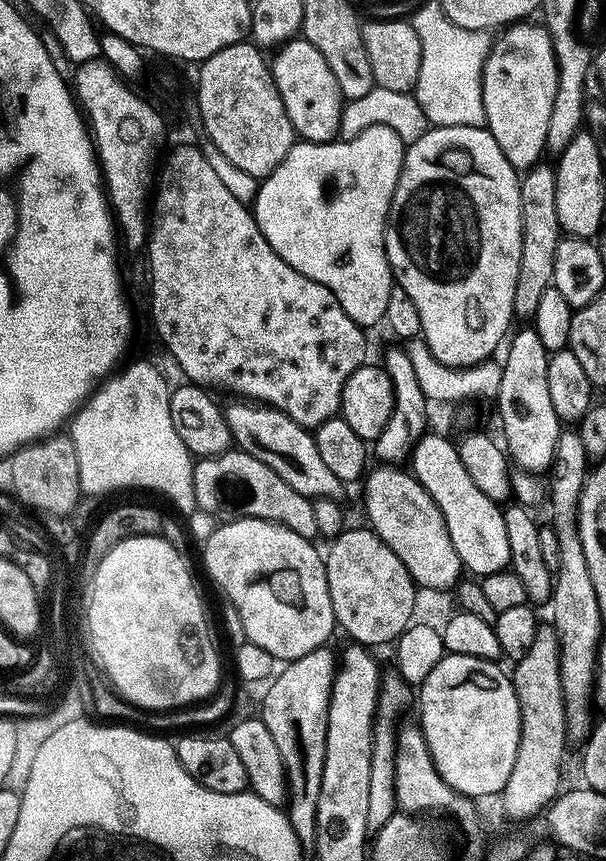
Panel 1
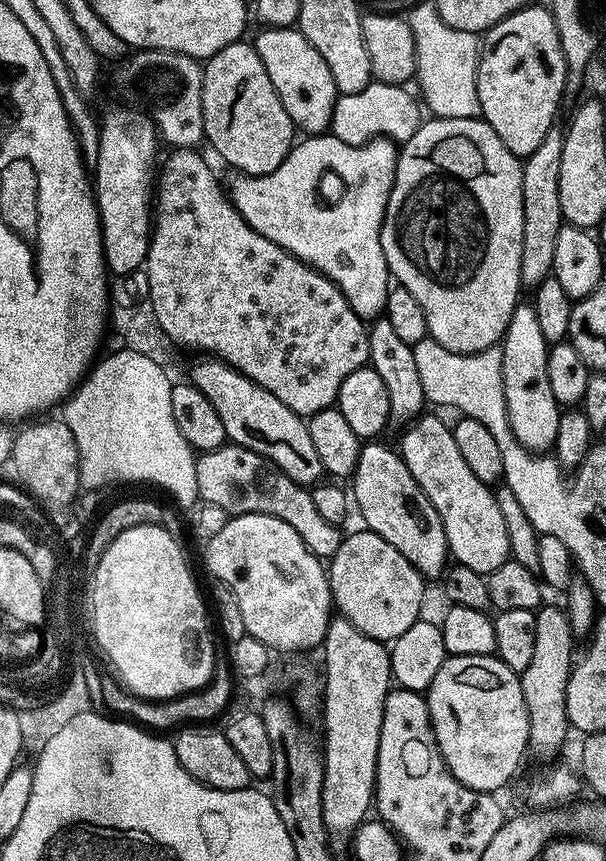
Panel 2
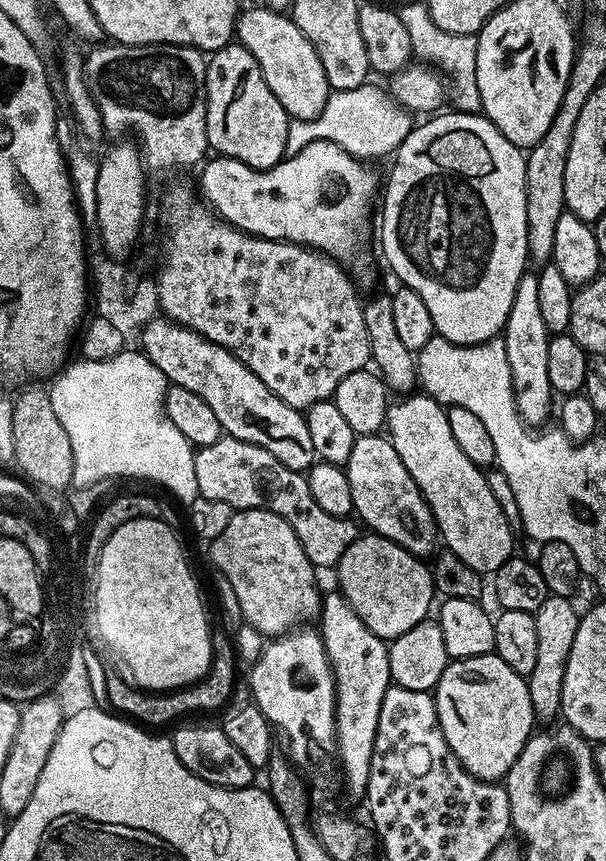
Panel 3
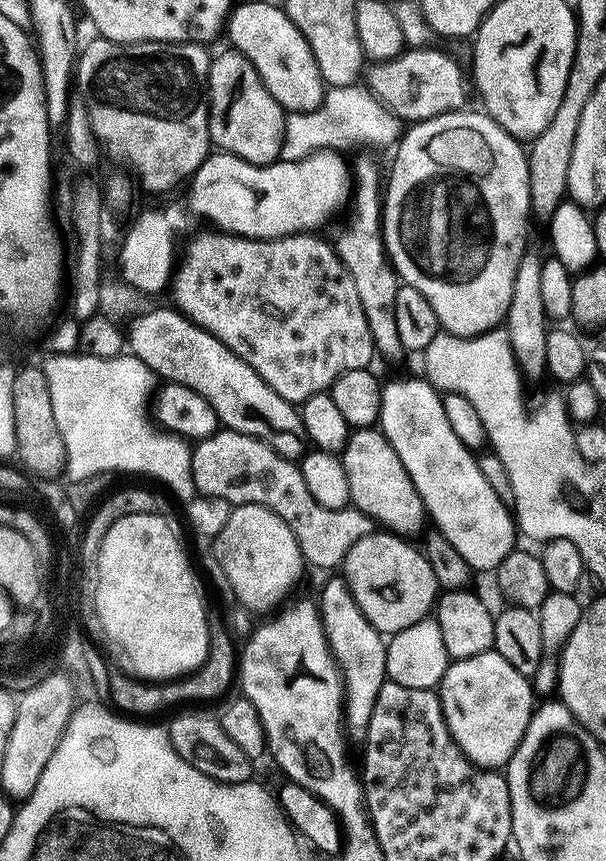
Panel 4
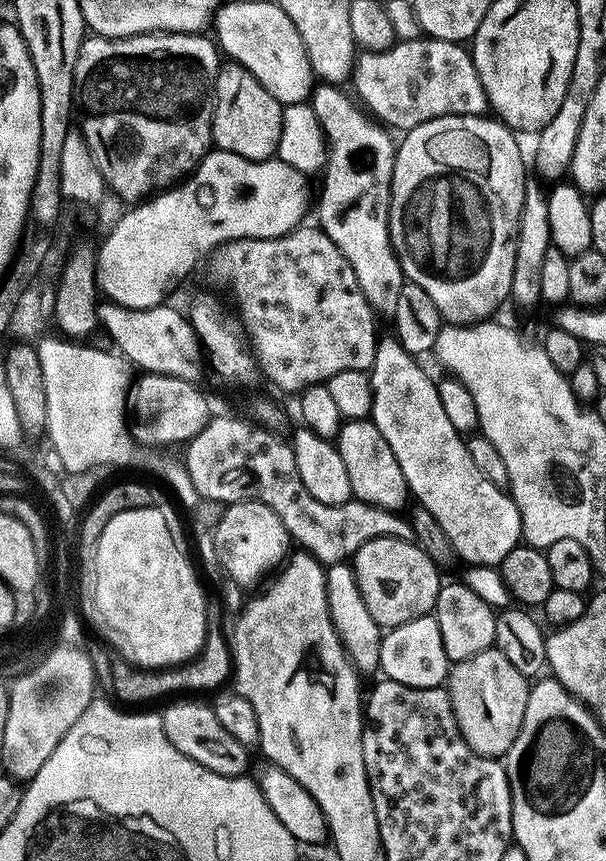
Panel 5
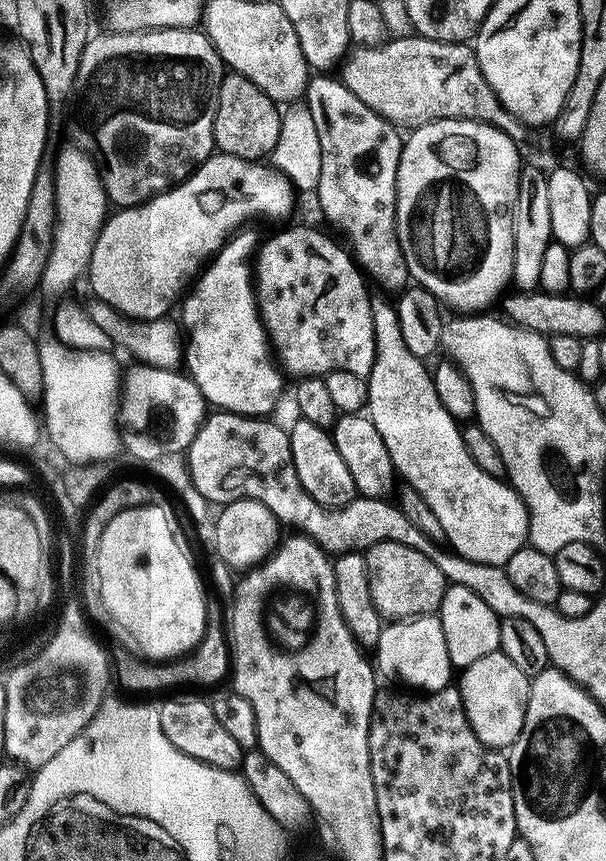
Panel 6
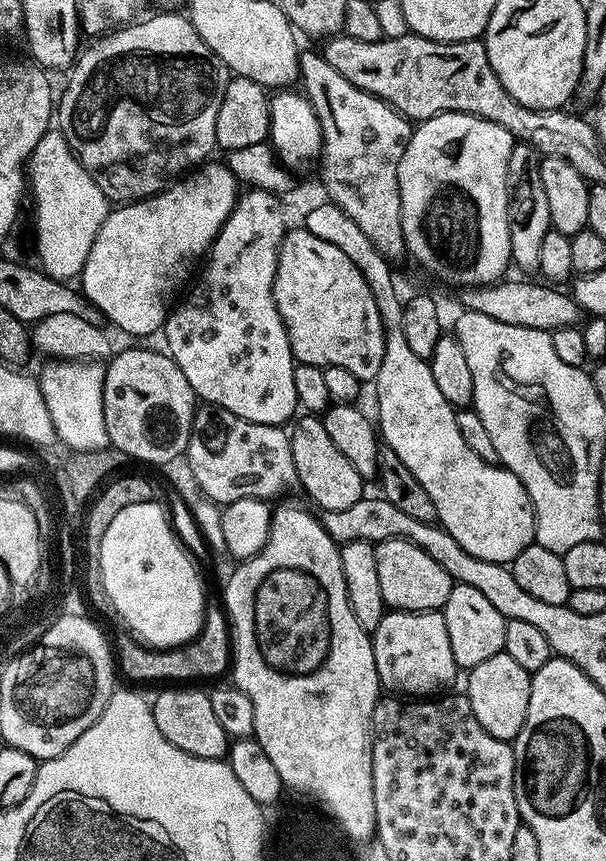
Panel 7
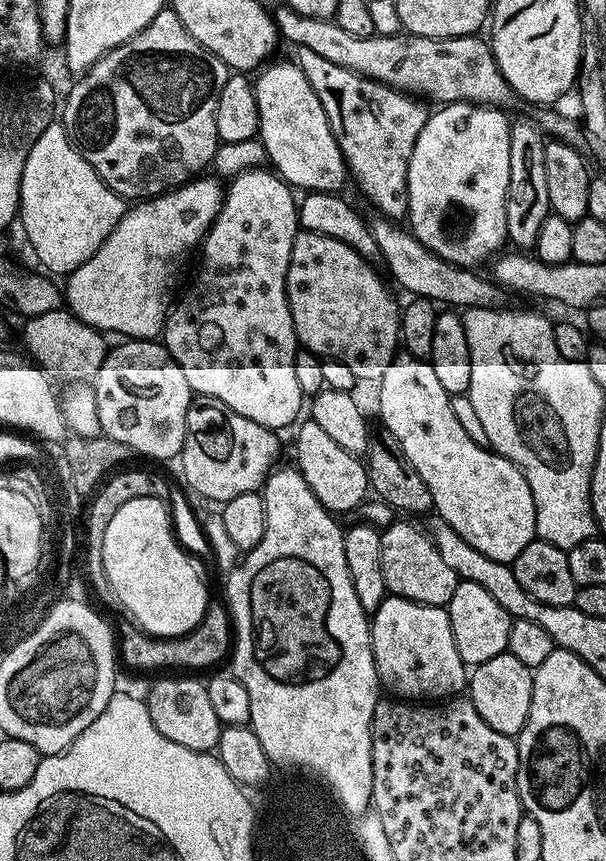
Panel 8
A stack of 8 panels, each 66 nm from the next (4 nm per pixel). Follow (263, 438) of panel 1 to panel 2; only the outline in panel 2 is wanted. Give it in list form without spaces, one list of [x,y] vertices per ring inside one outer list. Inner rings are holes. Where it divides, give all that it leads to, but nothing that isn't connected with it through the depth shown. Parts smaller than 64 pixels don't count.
[[[200,356],[196,360],[190,368],[189,381],[200,393],[206,395],[207,401],[214,406],[218,418],[222,421],[225,437],[231,443],[254,450],[259,456],[266,457],[279,466],[279,469],[288,478],[304,487],[314,486],[323,479],[324,467],[318,454],[315,453],[314,442],[310,439],[308,425],[303,417],[294,414],[284,402],[279,401],[270,391],[258,386],[252,379],[246,378],[236,368],[230,367],[224,361],[209,356]]]

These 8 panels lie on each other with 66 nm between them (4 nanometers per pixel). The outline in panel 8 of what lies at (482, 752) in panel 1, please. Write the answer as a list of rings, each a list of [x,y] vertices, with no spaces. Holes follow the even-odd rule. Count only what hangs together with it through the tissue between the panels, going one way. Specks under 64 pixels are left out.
[[[503,652],[498,654],[498,658],[490,658],[490,662],[482,662],[471,669],[466,692],[472,705],[490,728],[516,738],[524,729],[524,723],[530,710],[532,674],[533,669],[518,662],[518,658],[514,658],[511,652]]]

